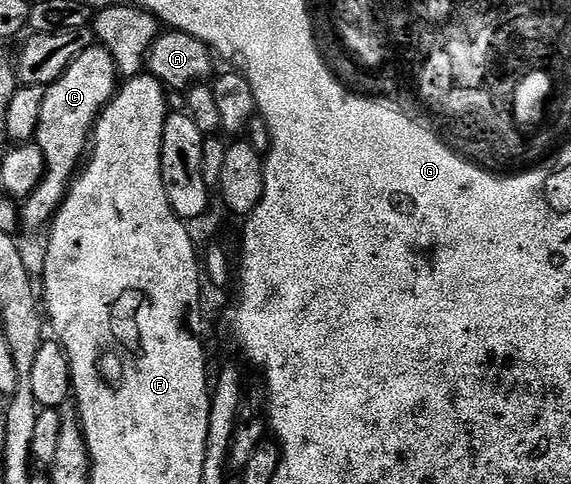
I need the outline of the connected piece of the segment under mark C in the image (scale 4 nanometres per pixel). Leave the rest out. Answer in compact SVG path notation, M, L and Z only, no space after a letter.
M96 43L77 56L55 83L46 86L34 137L35 143L43 151L45 177L32 195L22 202L19 219L23 227L25 225L35 231L41 227L43 229L52 220L86 154L93 126L118 88L117 65L110 53Z

